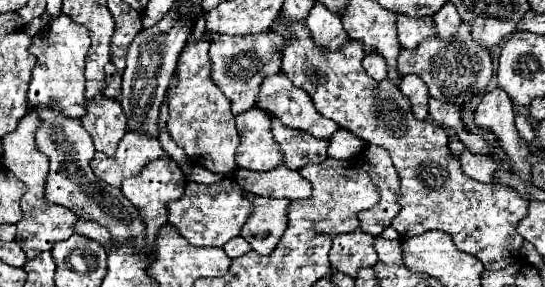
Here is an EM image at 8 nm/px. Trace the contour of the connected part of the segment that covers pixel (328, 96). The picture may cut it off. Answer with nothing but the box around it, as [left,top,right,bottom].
[272,19,528,271]

